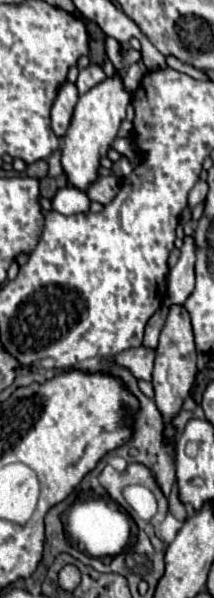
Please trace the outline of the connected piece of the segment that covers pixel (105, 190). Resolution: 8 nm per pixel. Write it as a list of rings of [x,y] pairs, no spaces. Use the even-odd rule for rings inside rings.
[[[100,176],[94,184],[90,184],[88,188],[88,198],[100,204],[108,204],[114,200],[114,196],[120,190],[120,180],[114,176]]]

